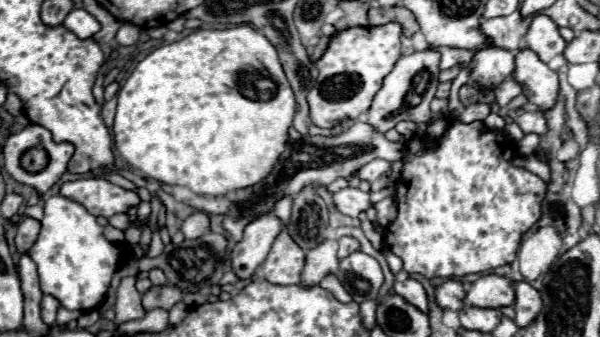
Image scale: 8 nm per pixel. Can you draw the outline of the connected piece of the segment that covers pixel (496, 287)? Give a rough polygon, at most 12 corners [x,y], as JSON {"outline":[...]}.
{"outline":[[486,274],[466,290],[464,306],[512,304],[512,280]]}

